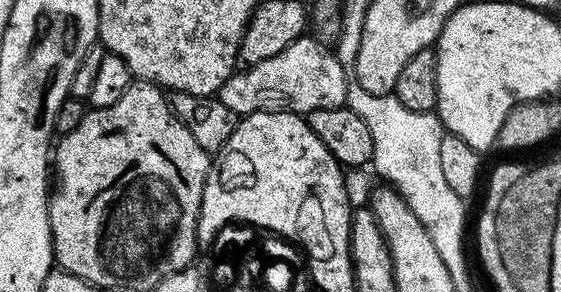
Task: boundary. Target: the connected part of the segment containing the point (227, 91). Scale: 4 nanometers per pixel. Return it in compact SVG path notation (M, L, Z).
M305 35L265 62L235 72L216 96L238 117L261 112L291 112L307 115L310 111L345 104L349 78L333 52L328 52L310 35Z

